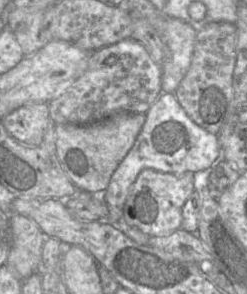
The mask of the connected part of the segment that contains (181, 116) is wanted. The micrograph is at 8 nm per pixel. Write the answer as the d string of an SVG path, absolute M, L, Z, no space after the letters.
M163 92L158 97L158 99L154 102L154 104L149 108L149 110L145 113L145 115L146 115L145 123L144 123L141 131L139 132L139 134L138 134L138 136L135 140L134 145L129 150L127 155L124 157L124 159L120 162L118 167L115 169L115 171L113 172L113 174L111 176L111 179L110 179L110 182L109 182L109 185L108 185L107 189L105 190L105 192L103 194L101 194L101 197L104 200L104 202L106 203L108 211L109 211L108 220L97 220L97 221L110 221L111 223L121 223L122 222L122 214L123 214L123 207L124 207L125 201L127 199L127 196L129 194L131 186L133 185L137 176L139 175L139 173L142 170L144 170L144 169L153 169L153 170L159 171L159 172L172 173L172 174L183 174L185 172L195 173L195 172L198 172L198 171L210 170L214 166L214 164L217 161L219 161L219 159L222 158L222 150L221 150L221 146L220 146L220 143L219 143L218 136L208 132L204 128L197 125L194 121L192 121L189 118L189 116L187 115L187 113L185 112L185 110L182 108L182 106L179 104L179 102L178 102L176 96L174 95L174 93L165 93L165 92Z

